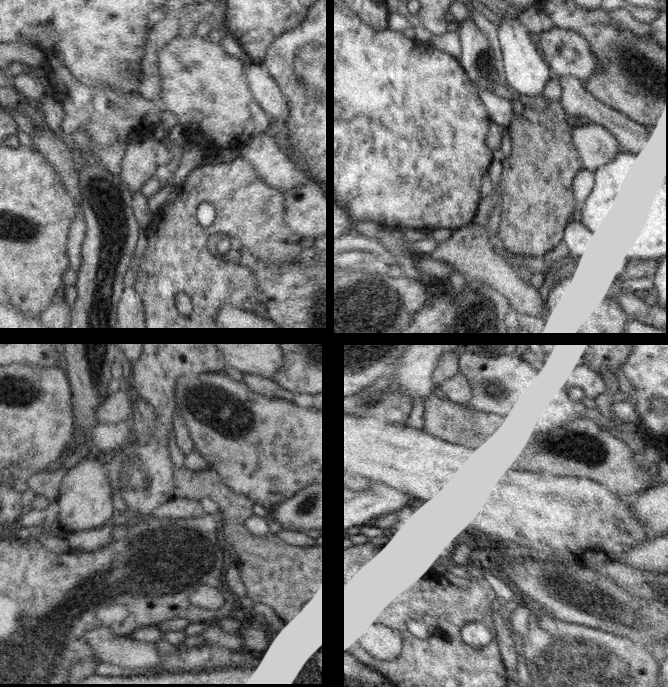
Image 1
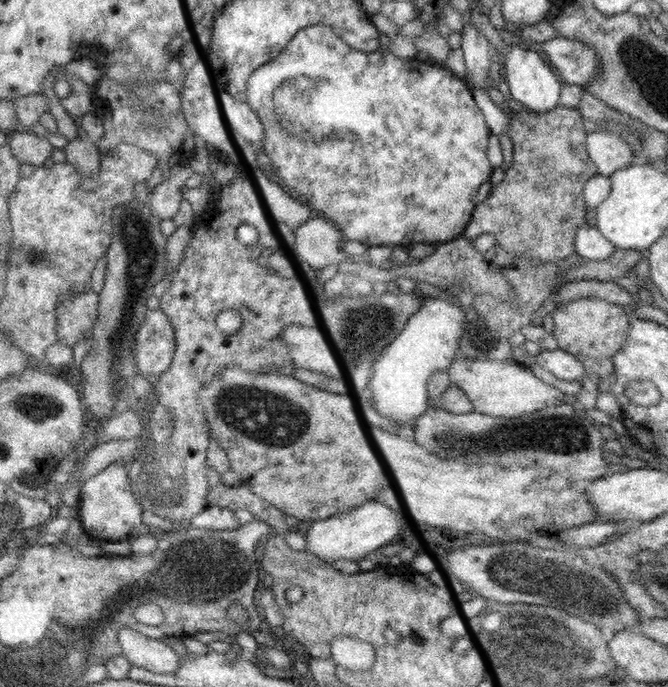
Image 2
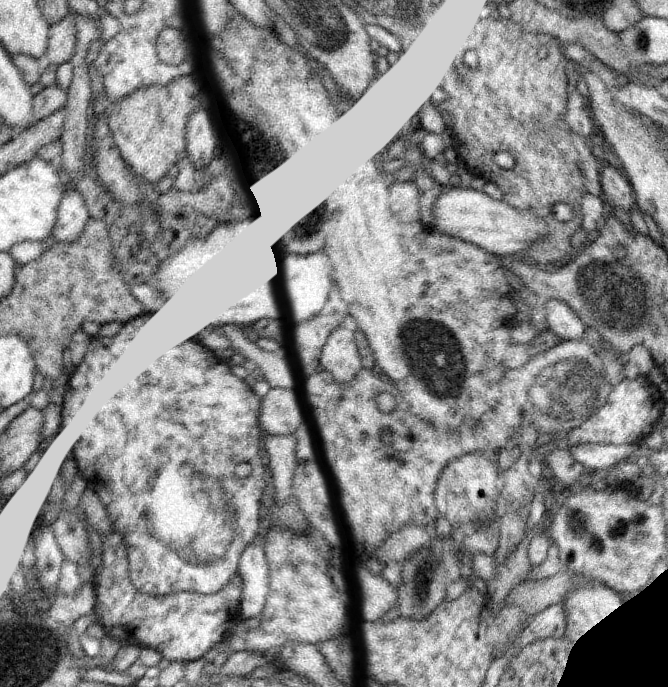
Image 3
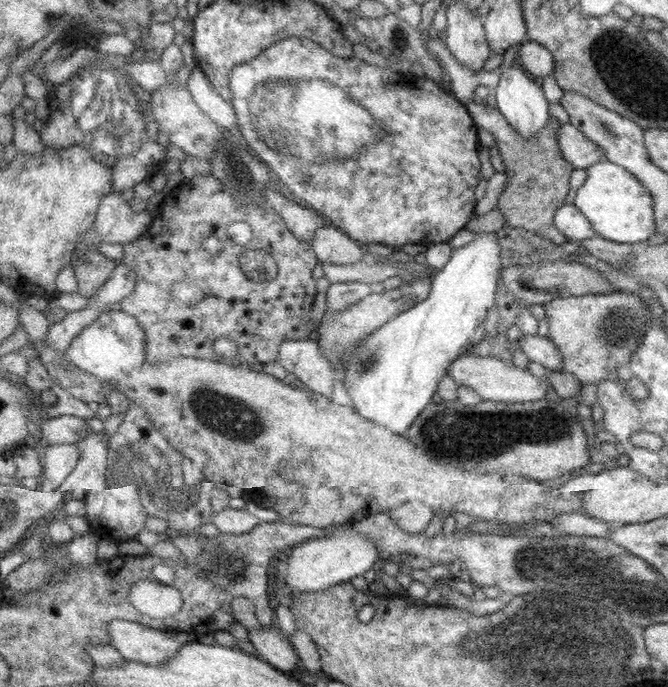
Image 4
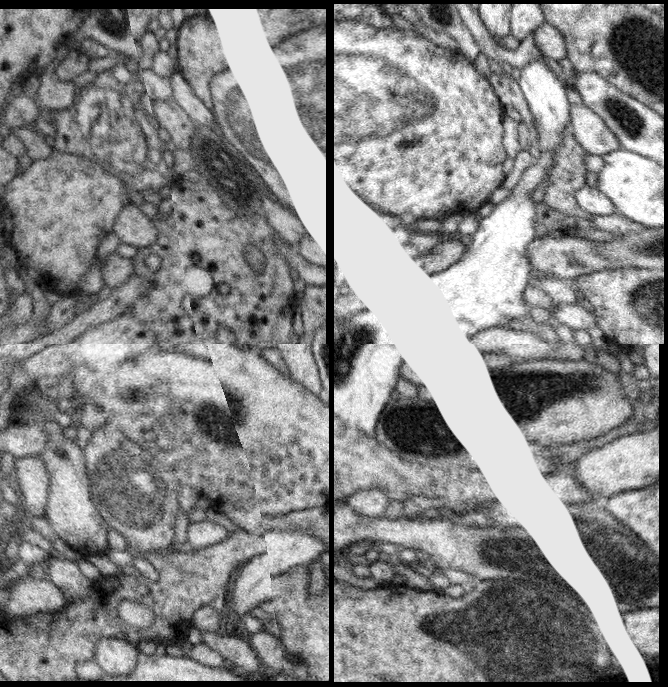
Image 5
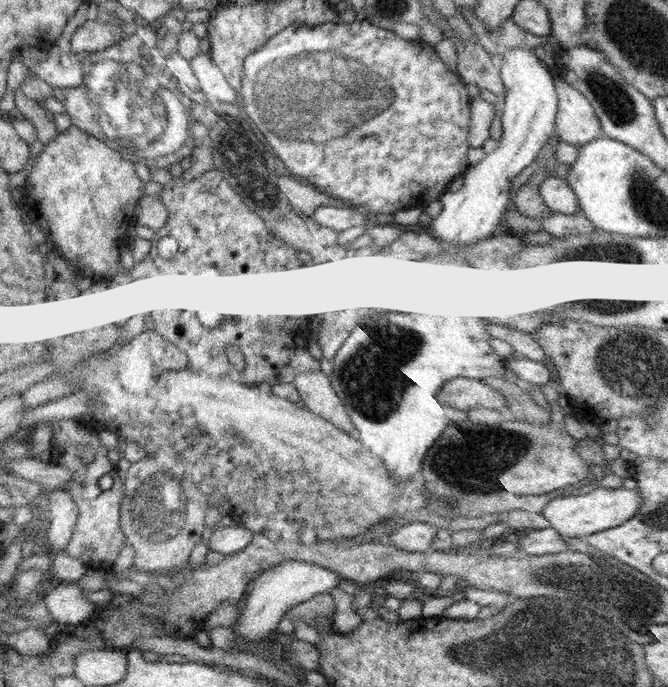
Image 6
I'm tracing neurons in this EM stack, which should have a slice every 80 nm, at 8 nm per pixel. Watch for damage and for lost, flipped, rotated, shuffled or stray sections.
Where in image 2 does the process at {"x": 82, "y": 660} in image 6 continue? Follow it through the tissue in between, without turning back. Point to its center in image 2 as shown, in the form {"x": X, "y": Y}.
{"x": 144, "y": 652}

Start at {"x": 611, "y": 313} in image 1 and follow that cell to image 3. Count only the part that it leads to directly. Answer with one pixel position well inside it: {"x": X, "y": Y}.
{"x": 151, "y": 124}

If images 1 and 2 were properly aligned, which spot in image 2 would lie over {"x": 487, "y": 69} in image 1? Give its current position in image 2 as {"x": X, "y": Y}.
{"x": 494, "y": 84}

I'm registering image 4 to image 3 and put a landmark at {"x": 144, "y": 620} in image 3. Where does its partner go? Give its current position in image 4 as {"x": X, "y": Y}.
{"x": 272, "y": 15}

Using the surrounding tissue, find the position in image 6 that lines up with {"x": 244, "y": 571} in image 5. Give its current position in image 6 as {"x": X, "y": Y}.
{"x": 267, "y": 575}

